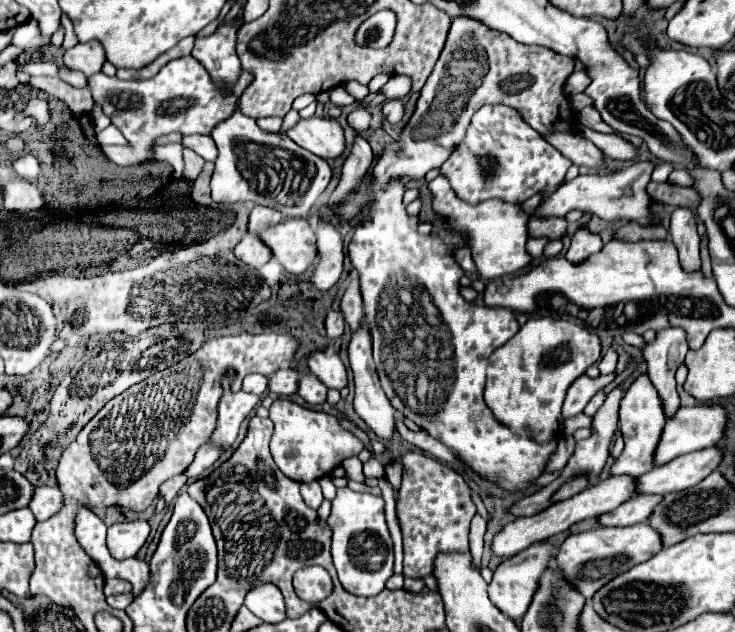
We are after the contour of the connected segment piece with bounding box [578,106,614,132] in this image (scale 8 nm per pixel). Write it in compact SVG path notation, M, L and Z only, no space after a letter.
M592 106L582 108L582 110L578 112L578 120L580 120L580 124L584 124L584 126L596 130L596 132L614 132L614 128L610 128L610 126L602 120L602 116L598 114L598 110L592 108Z

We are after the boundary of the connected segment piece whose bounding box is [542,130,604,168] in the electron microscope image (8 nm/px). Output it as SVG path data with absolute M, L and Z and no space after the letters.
M552 130L550 134L544 134L542 138L546 138L560 154L570 158L576 166L596 168L596 166L600 166L604 162L602 152L590 140L582 138L580 134Z

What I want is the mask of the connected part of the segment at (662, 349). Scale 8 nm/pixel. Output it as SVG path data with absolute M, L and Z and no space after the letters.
M674 326L664 328L652 342L646 342L640 350L648 366L648 376L664 402L666 416L672 416L680 406L676 392L676 370L688 354L686 332Z

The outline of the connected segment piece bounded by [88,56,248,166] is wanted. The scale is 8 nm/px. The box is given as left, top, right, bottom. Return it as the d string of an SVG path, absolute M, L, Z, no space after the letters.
M176 58L168 62L162 72L148 80L120 80L110 78L104 72L98 72L88 78L88 88L92 92L94 102L98 102L104 114L114 122L114 126L124 134L128 146L108 145L101 147L104 156L118 166L134 166L148 160L148 150L156 138L182 132L188 134L210 134L214 124L222 122L230 116L236 98L240 98L244 86L248 84L248 74L242 72L234 92L230 96L222 94L210 80L204 66L192 58Z

